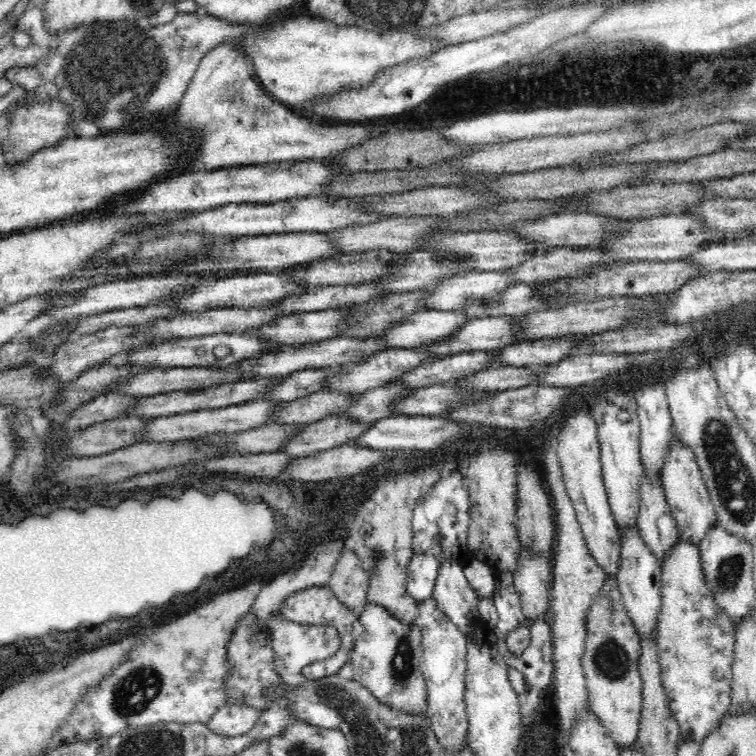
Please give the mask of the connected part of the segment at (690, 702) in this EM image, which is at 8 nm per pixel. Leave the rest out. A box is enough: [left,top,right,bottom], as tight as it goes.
[657,538,735,742]

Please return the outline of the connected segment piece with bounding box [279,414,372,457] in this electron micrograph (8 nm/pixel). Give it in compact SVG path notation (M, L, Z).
M335 414L305 425L304 430L291 438L290 442L279 451L288 456L313 455L335 446L353 444L364 430L372 426L372 424L360 424L349 418L338 417Z

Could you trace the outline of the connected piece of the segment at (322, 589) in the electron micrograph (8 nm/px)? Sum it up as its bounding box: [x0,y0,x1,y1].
[279,585,359,680]

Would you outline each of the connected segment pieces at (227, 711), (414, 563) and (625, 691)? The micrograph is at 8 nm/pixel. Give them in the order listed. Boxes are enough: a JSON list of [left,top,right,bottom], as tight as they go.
[[207,705,261,737],[407,552,439,602],[581,577,643,748]]

